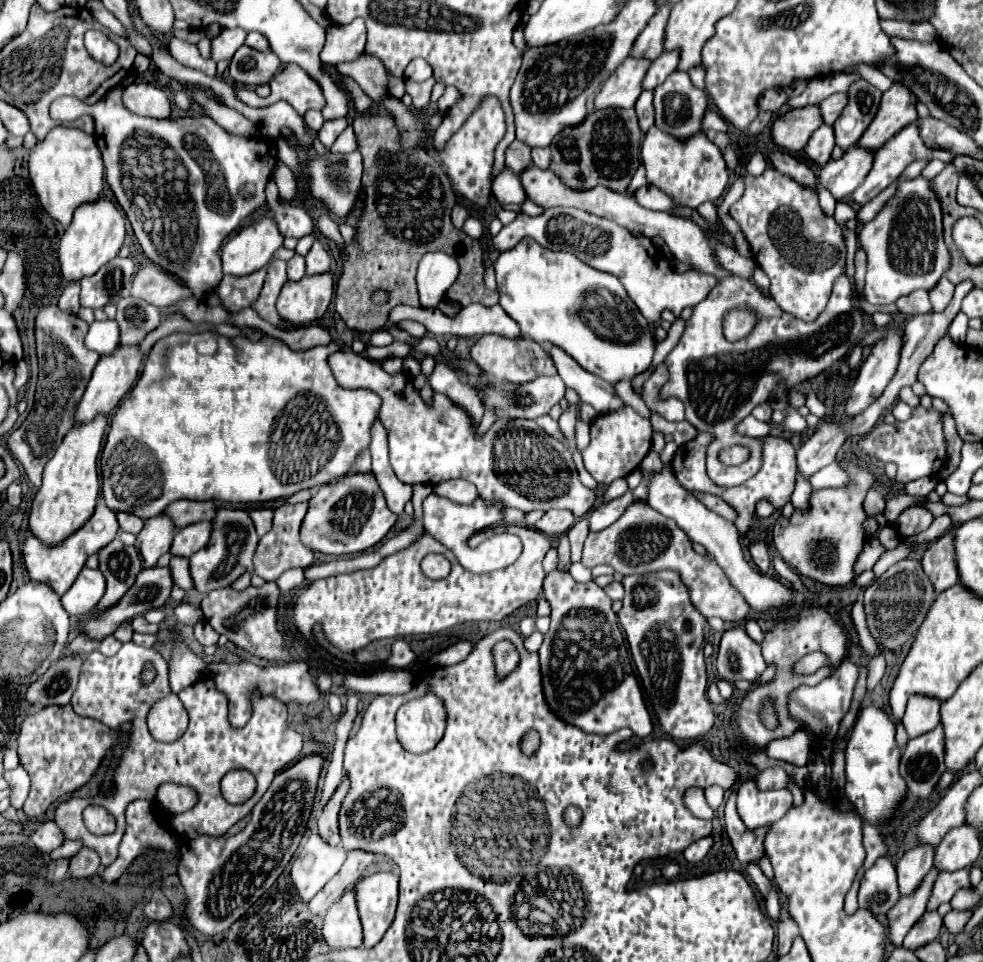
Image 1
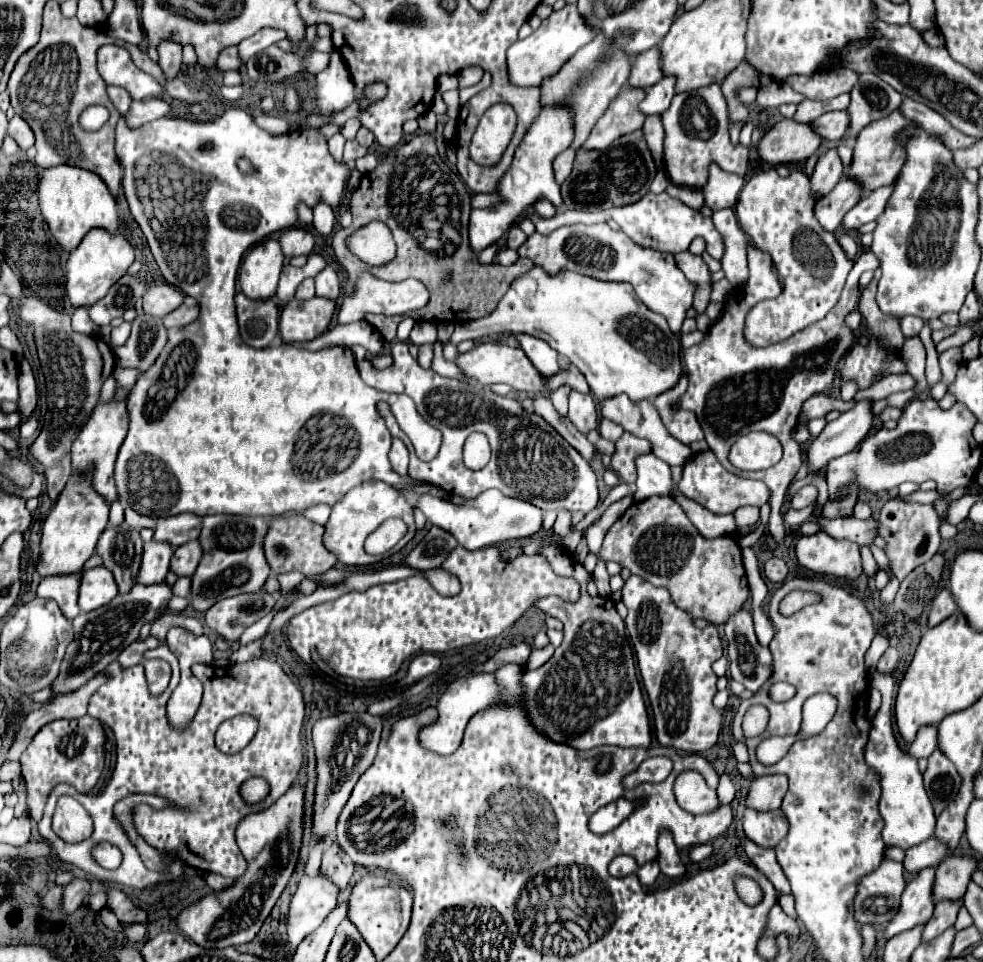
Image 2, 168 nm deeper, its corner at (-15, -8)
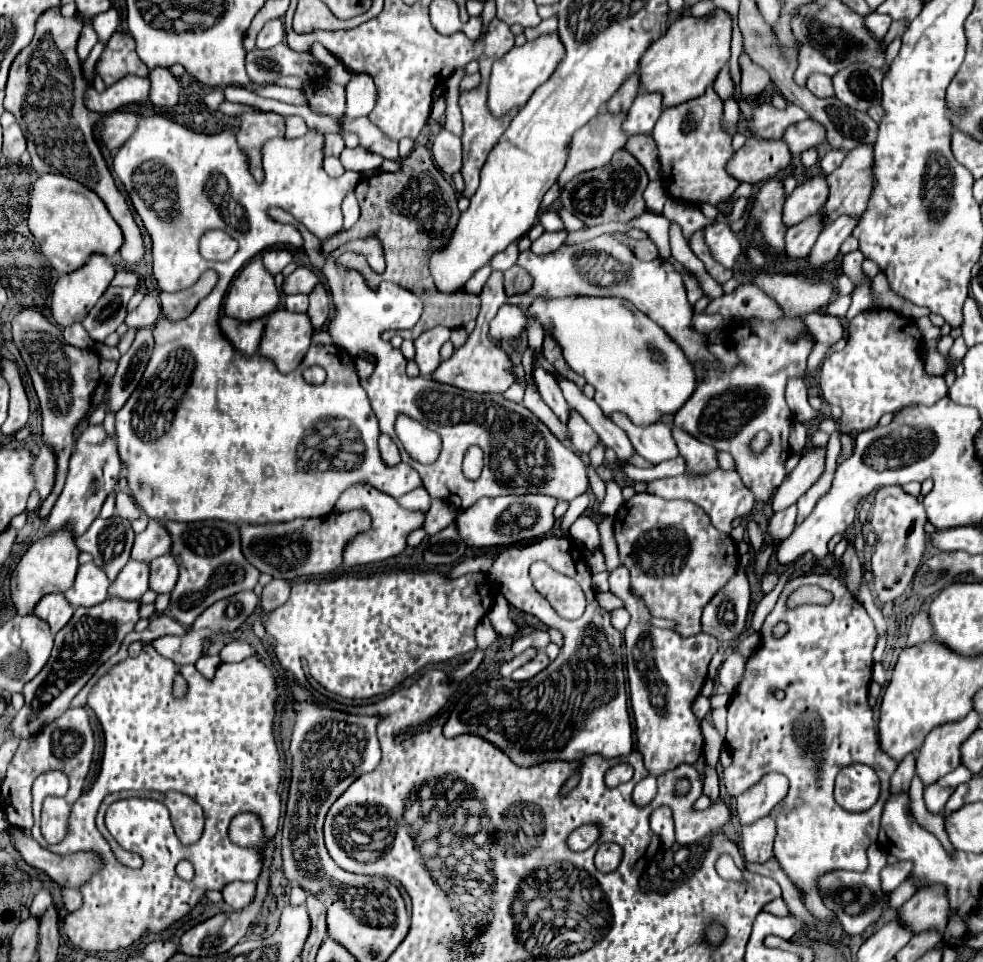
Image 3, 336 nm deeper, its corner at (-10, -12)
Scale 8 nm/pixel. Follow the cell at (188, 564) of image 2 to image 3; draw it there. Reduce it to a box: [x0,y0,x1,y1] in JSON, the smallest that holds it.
[150,553,178,593]

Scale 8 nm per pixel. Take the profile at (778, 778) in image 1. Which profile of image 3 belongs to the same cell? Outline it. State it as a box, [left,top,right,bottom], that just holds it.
[736,773,788,825]

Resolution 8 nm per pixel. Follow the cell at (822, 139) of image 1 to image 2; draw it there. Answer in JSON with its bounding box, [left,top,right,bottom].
[809,149,843,199]

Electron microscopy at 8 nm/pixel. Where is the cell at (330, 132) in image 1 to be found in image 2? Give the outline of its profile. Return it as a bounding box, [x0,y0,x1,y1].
[343,141,369,163]

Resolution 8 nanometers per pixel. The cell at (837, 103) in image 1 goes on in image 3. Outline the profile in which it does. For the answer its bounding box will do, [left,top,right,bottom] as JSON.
[782,121,826,155]

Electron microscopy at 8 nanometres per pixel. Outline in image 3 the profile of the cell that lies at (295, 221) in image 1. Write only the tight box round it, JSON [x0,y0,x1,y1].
[262,247,294,275]

